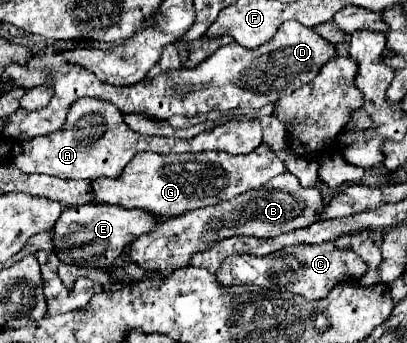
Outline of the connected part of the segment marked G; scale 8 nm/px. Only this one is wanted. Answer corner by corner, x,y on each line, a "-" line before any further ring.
261,144
251,154
233,156
227,152
201,152
201,154
137,154
123,170
119,178
99,178
93,182
95,202
115,204
121,208
141,208
155,216
169,218
179,216
185,210
201,206
215,206
223,200
231,200
247,190
261,188
277,174
287,172
283,162

